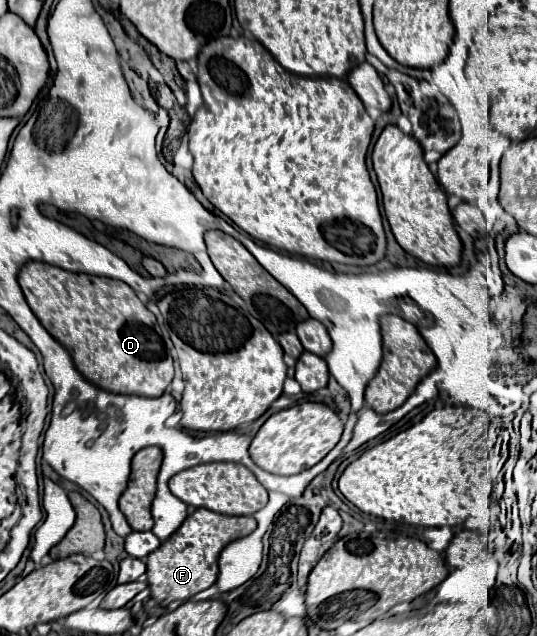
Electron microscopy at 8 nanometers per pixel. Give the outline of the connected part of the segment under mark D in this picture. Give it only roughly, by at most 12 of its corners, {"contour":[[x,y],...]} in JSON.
{"contour":[[27,262],[19,286],[97,388],[159,398],[173,358],[127,284]]}

